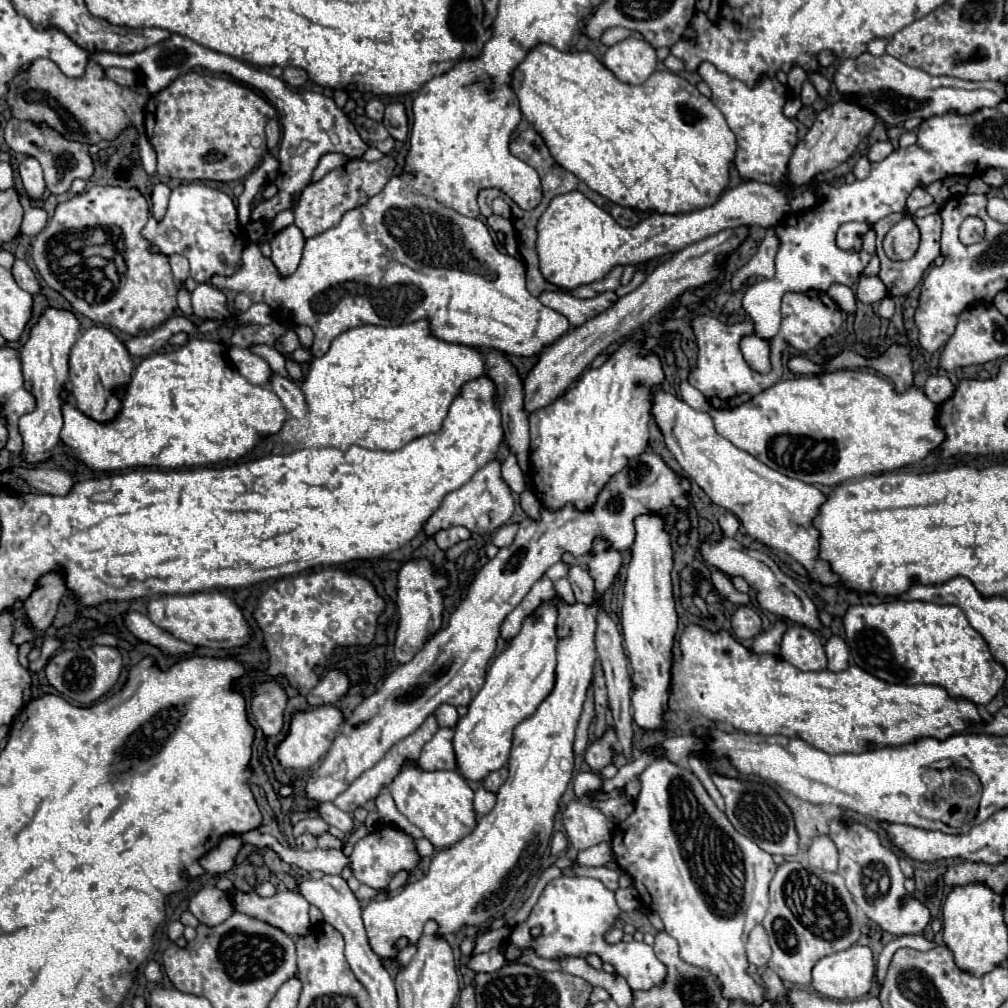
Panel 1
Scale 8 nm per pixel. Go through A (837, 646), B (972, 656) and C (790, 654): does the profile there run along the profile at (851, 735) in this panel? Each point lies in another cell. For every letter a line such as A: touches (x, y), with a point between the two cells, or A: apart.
A: touches (838, 671)
B: touches (915, 684)
C: touches (797, 667)

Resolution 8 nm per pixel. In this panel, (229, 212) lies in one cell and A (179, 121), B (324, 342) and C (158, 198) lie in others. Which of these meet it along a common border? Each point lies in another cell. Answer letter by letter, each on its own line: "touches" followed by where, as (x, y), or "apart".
A: touches (193, 182)
B: touches (234, 269)
C: touches (166, 209)

